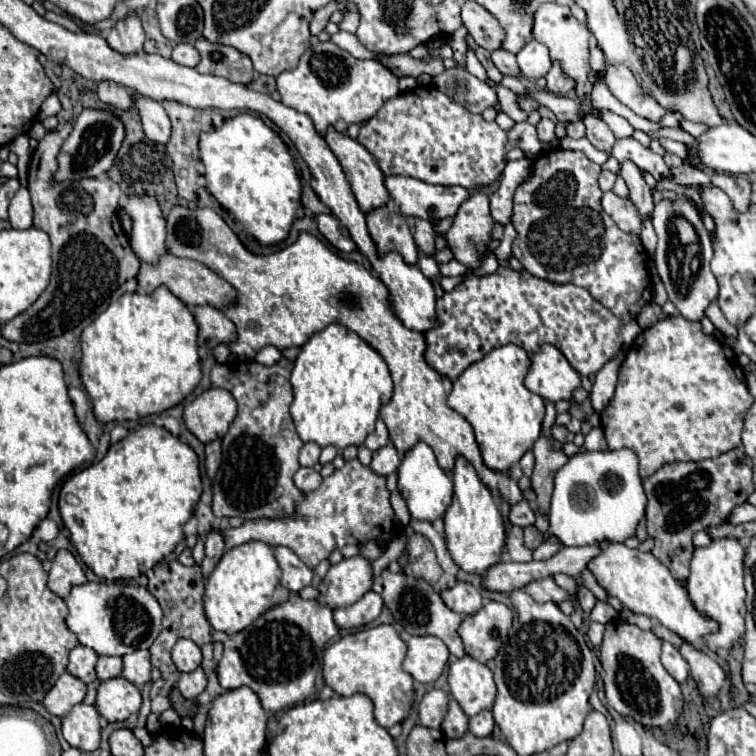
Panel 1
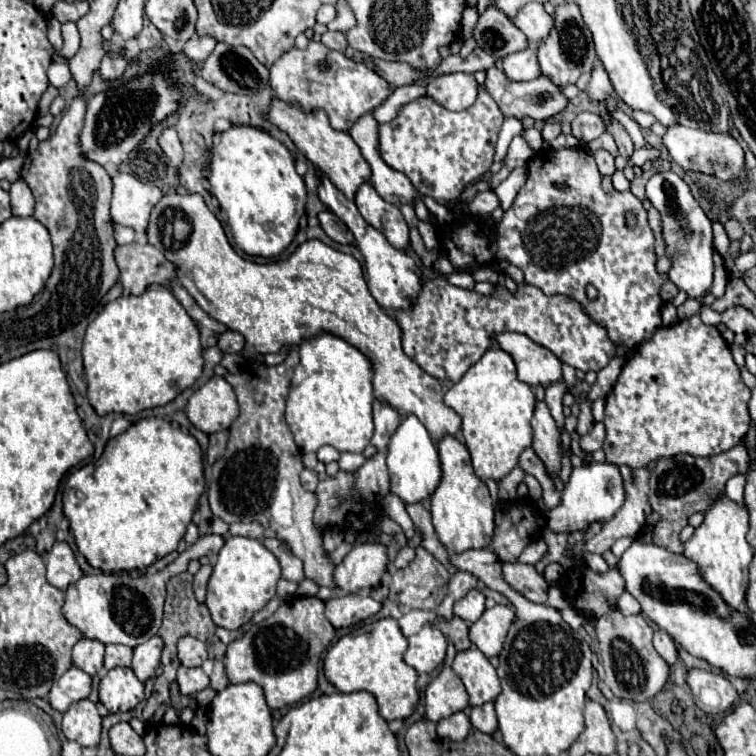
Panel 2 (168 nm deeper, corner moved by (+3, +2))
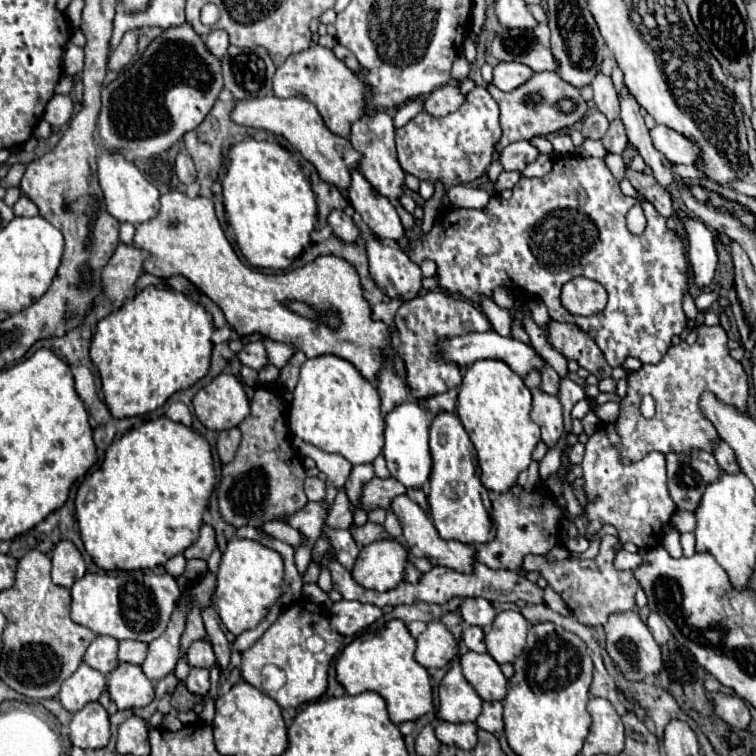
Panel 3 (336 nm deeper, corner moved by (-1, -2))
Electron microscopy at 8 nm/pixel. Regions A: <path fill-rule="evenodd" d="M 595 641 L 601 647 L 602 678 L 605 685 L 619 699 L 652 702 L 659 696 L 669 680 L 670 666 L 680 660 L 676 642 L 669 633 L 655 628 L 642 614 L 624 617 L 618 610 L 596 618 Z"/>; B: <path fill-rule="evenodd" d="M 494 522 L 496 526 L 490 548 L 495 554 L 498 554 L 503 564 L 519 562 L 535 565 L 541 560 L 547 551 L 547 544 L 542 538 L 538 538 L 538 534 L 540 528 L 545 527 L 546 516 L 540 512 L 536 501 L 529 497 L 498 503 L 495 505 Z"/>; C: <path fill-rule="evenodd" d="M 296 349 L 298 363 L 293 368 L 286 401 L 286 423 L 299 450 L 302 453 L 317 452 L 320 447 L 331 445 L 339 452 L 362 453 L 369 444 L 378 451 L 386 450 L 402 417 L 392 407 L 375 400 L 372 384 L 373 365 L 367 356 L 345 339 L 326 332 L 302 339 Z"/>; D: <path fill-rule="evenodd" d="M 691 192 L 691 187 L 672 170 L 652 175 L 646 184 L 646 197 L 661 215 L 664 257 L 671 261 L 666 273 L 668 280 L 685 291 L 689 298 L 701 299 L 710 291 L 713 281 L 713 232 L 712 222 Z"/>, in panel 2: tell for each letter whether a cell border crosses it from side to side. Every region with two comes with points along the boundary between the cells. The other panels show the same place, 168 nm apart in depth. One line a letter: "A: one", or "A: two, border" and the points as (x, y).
A: two, border (655, 628), (651, 640), (652, 647), (670, 665)
B: two, border (537, 538), (531, 541), (518, 554), (517, 561)
C: two, border (374, 399), (371, 405), (373, 431), (369, 440), (370, 443)
D: one

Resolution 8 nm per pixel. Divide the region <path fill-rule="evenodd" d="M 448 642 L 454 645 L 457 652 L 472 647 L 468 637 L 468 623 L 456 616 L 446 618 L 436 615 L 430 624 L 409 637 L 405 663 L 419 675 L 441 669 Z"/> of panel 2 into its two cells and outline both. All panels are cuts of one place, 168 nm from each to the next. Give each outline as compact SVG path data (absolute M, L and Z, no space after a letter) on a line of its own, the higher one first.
M436 615L430 625L434 629L440 629L448 642L454 645L457 652L466 651L472 647L468 637L468 623L463 619L456 616L446 618Z
M430 624L423 626L419 632L409 637L409 647L405 650L405 663L417 671L417 674L430 674L435 669L441 669L446 658L448 639L440 629L434 629Z

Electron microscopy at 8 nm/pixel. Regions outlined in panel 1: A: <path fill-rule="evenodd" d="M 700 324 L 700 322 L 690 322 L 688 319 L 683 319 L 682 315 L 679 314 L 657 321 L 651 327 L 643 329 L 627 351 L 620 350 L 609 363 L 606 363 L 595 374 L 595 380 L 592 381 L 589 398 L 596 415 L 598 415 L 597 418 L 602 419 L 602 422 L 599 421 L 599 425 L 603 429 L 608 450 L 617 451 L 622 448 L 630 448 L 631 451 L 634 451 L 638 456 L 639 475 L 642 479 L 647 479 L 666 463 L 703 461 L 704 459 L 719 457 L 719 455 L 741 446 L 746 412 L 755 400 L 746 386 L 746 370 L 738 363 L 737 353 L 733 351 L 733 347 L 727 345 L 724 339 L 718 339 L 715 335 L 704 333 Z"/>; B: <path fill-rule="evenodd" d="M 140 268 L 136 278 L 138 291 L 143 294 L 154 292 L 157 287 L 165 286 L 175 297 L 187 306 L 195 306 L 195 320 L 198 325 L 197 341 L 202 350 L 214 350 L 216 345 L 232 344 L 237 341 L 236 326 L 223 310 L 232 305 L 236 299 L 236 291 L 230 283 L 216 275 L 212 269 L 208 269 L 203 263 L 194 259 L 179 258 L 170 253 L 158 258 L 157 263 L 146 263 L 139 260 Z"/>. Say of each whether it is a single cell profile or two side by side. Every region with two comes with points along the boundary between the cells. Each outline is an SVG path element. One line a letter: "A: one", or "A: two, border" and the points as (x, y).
A: two, border (626, 351), (619, 366), (614, 393), (599, 415)
B: two, border (195, 306), (206, 303), (222, 310)

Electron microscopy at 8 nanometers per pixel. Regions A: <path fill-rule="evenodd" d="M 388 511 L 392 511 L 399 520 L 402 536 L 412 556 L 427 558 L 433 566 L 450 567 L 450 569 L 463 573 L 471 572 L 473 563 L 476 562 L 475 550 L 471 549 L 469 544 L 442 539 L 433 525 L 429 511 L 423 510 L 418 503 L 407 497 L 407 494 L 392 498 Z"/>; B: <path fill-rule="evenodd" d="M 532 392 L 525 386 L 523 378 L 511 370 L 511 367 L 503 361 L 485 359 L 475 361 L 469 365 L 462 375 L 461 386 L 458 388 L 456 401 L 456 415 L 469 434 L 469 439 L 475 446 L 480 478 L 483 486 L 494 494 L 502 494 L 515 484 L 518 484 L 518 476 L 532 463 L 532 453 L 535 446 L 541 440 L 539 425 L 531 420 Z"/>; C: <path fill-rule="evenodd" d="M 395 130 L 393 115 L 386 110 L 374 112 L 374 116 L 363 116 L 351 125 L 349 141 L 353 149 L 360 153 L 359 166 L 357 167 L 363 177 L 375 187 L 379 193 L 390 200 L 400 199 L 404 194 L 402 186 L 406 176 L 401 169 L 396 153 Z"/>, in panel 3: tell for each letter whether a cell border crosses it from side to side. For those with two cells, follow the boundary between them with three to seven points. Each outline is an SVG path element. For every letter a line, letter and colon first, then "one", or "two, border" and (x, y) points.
A: one
B: one
C: one

